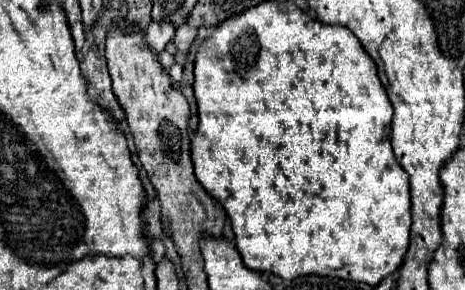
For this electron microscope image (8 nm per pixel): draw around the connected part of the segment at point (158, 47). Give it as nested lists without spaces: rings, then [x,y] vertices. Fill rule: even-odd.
[[[150,21],[150,25],[146,27],[146,43],[156,51],[164,51],[166,43],[172,41],[176,29],[170,21]]]

